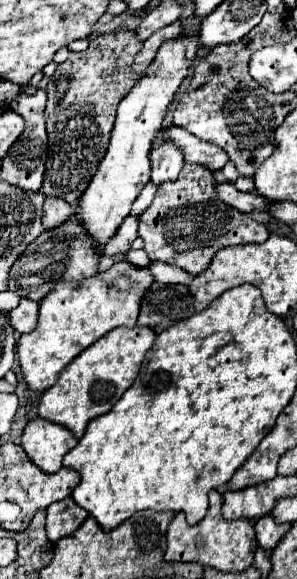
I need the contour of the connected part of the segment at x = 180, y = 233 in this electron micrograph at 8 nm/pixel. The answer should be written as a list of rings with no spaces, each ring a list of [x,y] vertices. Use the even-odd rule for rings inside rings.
[[[185,163],[176,181],[158,187],[152,205],[140,215],[138,229],[150,261],[176,265],[198,275],[220,249],[240,243],[264,243],[268,239],[268,231],[262,223],[252,221],[242,213],[232,213],[228,205],[214,197],[214,184],[216,181],[206,167]]]

